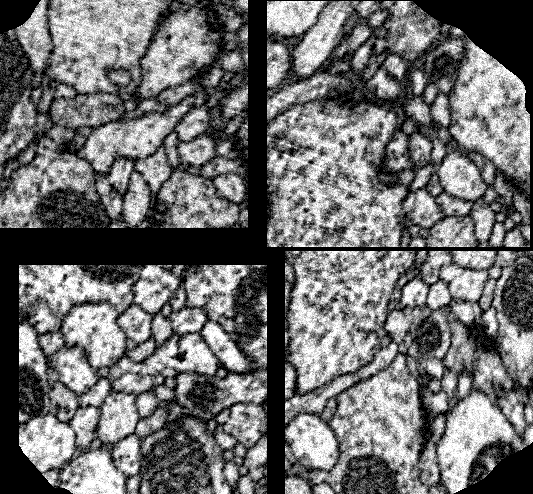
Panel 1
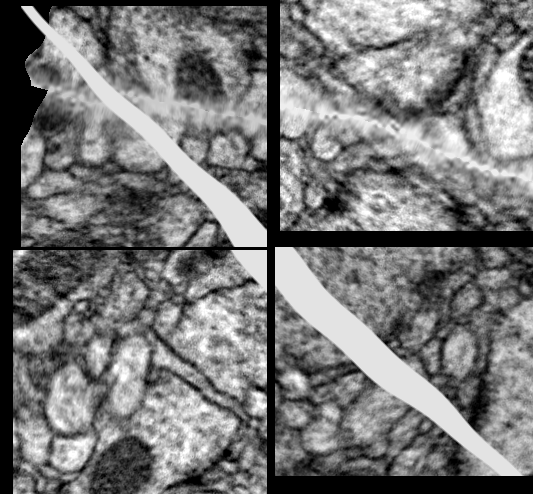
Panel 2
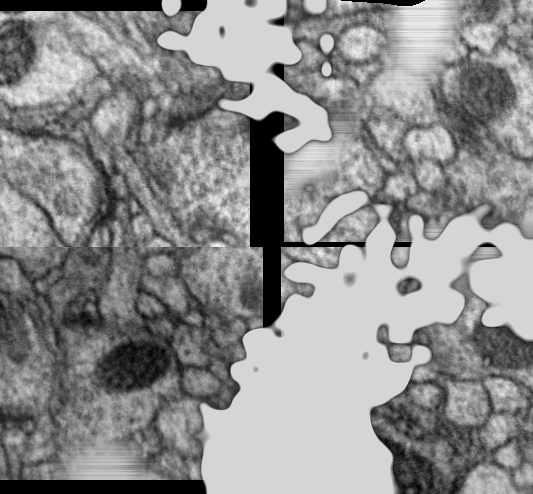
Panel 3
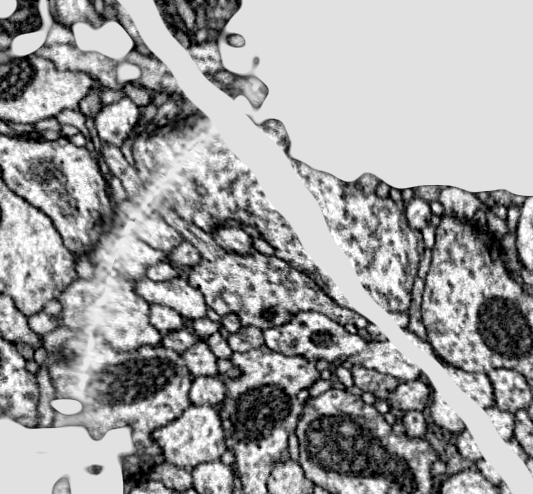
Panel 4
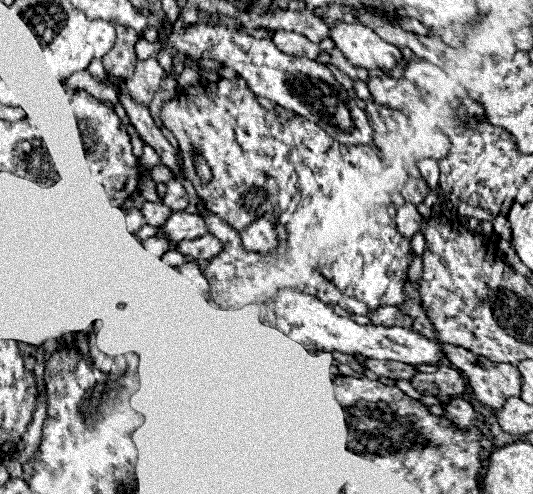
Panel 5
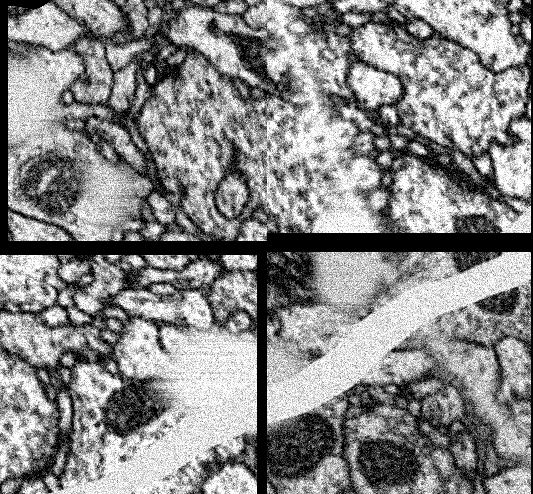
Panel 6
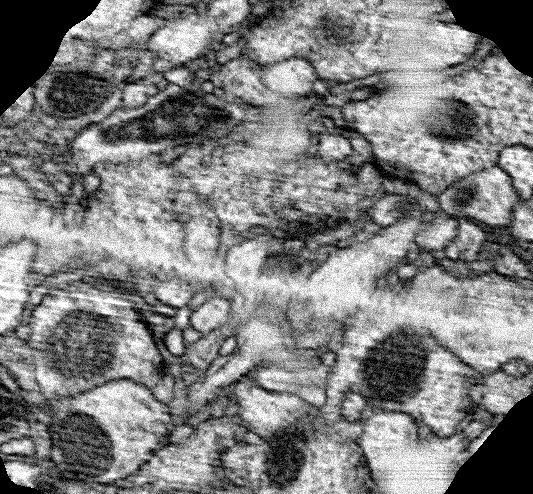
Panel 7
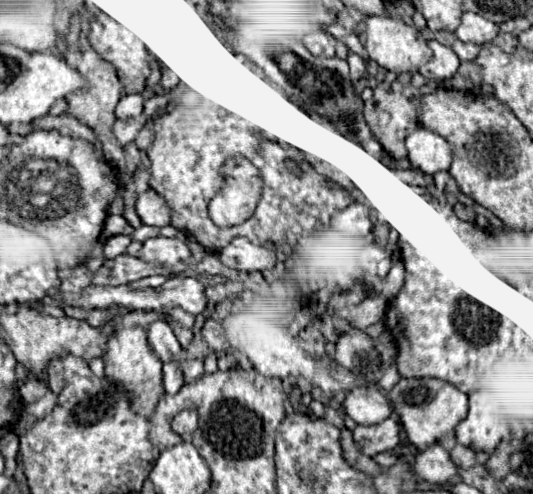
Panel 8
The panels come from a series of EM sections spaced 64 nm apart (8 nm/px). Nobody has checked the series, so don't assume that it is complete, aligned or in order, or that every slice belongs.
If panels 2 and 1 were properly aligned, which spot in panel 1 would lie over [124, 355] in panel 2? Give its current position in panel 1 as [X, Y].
[292, 433]

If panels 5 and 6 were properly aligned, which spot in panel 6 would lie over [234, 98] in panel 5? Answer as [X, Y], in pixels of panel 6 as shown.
[203, 84]

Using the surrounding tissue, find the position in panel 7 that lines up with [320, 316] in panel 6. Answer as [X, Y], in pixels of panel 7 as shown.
[342, 262]

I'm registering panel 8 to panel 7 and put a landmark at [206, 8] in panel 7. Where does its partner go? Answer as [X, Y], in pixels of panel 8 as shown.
[425, 41]

